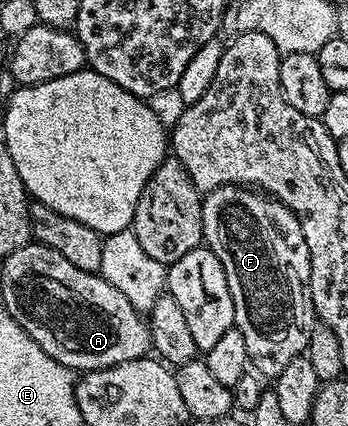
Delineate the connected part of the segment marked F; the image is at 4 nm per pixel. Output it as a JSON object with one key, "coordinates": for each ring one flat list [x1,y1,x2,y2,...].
{"coordinates":[[227,184,203,197,202,230,203,243,222,262,222,270,226,270,230,298,234,298,234,326,246,340,251,367,261,377,278,377,294,358,307,353,312,327,318,322,310,290,310,250,298,218,280,200,248,186]]}

